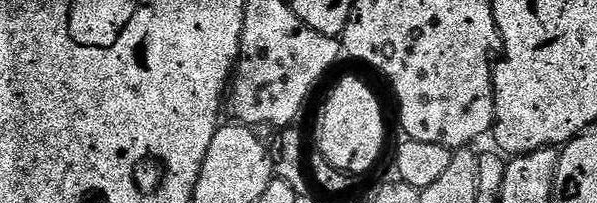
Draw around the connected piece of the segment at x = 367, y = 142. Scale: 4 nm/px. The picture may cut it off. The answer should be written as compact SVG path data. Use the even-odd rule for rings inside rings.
M341 79L325 99L316 150L337 171L360 177L377 163L385 147L385 115L377 95L361 79Z

